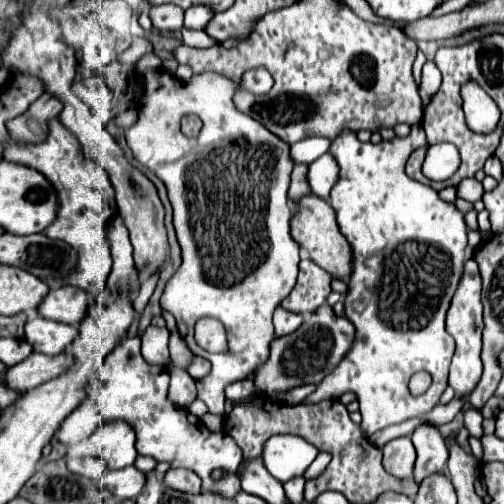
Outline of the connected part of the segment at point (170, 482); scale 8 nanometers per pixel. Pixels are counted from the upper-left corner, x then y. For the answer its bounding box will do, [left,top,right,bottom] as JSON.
[165,467,201,493]

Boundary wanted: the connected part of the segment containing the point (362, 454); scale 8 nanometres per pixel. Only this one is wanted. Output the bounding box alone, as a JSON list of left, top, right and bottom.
[223,397,417,503]

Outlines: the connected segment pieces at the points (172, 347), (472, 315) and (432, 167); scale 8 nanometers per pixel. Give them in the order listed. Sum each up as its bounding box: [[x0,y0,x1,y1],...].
[[169,333,193,367],[447,259,483,397],[422,143,461,181]]

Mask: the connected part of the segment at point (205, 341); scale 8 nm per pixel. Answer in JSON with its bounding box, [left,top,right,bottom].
[195,317,227,353]

